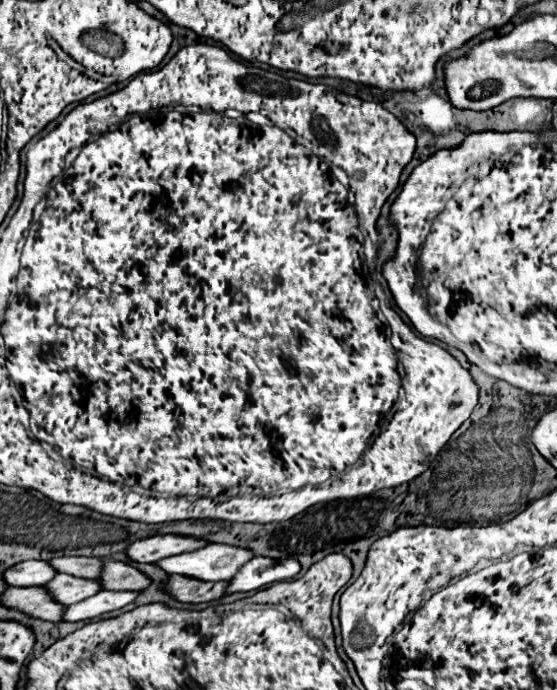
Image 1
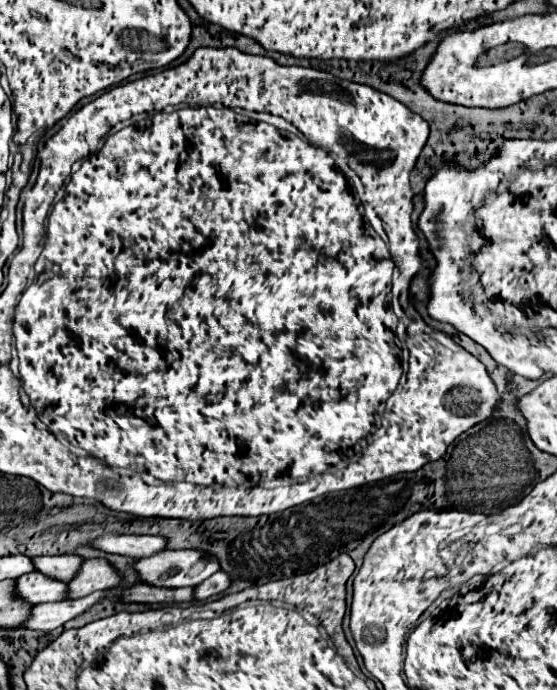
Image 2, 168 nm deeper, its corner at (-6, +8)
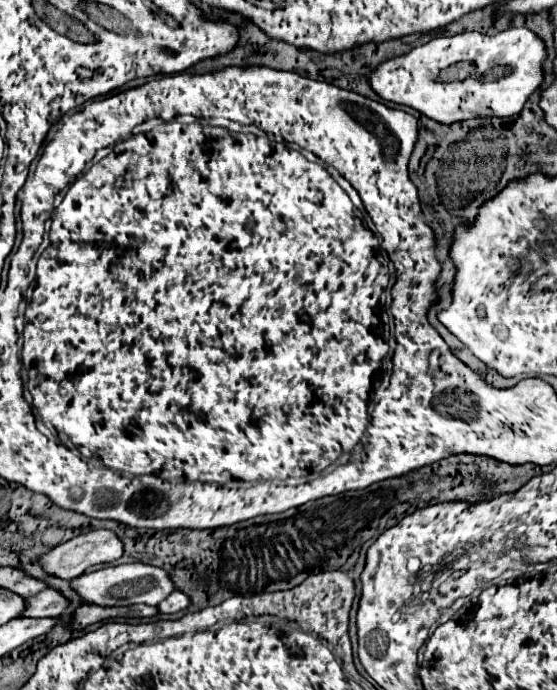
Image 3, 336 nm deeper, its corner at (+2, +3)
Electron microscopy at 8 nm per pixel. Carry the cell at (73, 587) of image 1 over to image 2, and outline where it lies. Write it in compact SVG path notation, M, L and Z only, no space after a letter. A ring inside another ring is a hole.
M31 572L17 578L17 592L31 604L57 602L69 596L69 584L61 580L49 580L49 576L41 576L39 572Z

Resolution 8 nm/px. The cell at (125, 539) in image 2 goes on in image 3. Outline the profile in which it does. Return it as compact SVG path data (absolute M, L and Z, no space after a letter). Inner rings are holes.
M99 529L99 531L89 531L85 535L73 537L71 541L65 541L53 549L49 549L47 553L39 555L39 565L45 569L47 575L59 577L59 579L75 579L79 575L83 575L89 567L93 565L101 565L101 563L111 563L117 561L123 555L123 543L119 541L119 537L113 531L107 529Z

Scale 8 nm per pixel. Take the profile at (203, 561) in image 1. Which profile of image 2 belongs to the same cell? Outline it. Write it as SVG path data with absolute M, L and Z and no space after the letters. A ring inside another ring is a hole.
M163 550L157 552L155 556L137 560L135 570L141 574L141 582L177 588L177 586L197 586L201 584L201 580L221 570L221 566L217 564L215 556L203 556L203 552Z

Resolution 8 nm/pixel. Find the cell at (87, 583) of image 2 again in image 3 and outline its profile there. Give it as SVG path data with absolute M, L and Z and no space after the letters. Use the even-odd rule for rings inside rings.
M47 587L43 589L43 593L25 599L25 613L21 613L21 617L31 617L31 619L59 617L65 607L67 607L67 599L55 589Z

